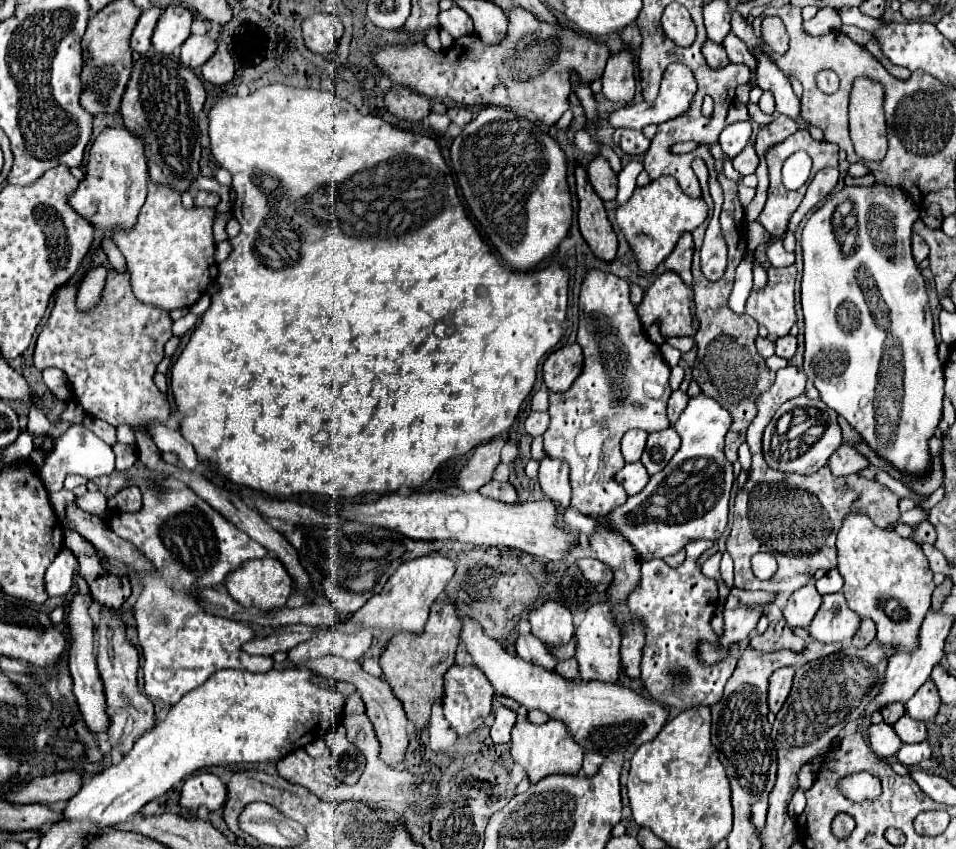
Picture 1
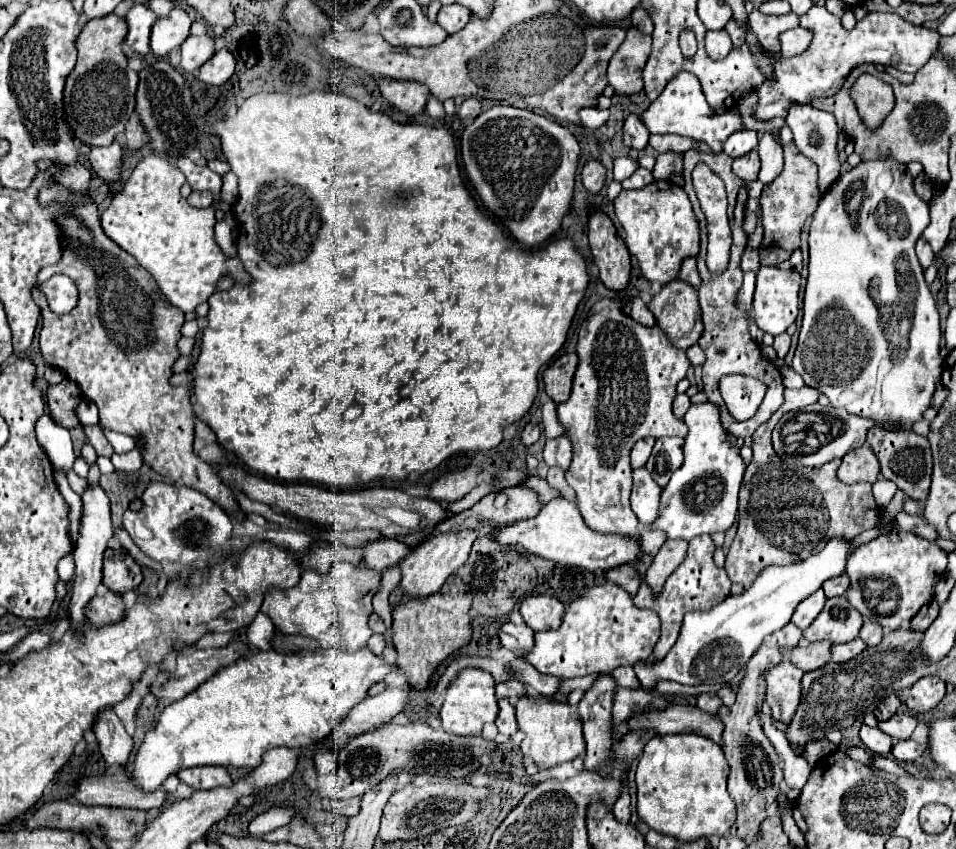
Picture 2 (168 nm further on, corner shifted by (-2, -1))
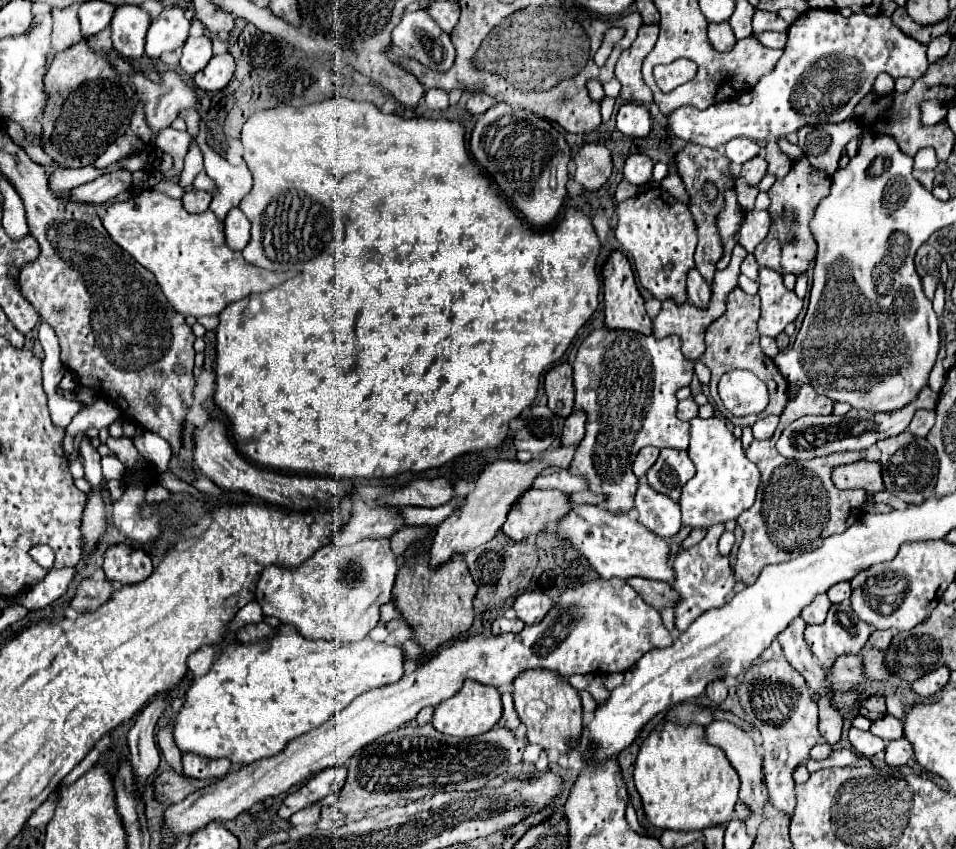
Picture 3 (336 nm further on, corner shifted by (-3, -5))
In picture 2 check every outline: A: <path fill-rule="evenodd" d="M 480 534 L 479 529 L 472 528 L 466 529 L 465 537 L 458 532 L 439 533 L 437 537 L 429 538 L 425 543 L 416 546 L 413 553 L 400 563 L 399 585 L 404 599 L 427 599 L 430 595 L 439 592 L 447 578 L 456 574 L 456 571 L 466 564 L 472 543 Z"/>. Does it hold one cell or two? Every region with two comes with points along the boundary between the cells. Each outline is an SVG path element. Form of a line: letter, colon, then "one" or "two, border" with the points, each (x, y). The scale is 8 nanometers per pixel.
A: one

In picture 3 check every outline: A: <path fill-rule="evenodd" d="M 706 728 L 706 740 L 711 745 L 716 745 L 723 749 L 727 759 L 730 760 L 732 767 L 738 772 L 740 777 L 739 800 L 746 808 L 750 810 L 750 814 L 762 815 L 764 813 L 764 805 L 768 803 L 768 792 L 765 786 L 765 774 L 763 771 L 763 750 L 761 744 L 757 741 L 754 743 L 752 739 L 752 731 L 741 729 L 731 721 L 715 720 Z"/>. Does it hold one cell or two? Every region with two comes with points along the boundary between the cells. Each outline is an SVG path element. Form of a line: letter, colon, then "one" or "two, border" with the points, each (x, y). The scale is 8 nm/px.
A: one

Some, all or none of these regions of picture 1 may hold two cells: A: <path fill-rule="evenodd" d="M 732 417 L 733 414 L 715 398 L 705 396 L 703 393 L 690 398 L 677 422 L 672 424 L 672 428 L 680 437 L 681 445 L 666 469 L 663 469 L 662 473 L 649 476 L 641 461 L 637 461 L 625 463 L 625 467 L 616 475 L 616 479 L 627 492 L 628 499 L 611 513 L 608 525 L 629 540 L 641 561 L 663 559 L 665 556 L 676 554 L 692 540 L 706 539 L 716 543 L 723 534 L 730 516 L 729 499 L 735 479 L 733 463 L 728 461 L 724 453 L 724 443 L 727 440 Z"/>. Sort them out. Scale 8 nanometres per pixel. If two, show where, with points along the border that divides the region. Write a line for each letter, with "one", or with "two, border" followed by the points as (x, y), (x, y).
A: two, border (650, 476), (646, 486), (639, 493), (628, 497)

